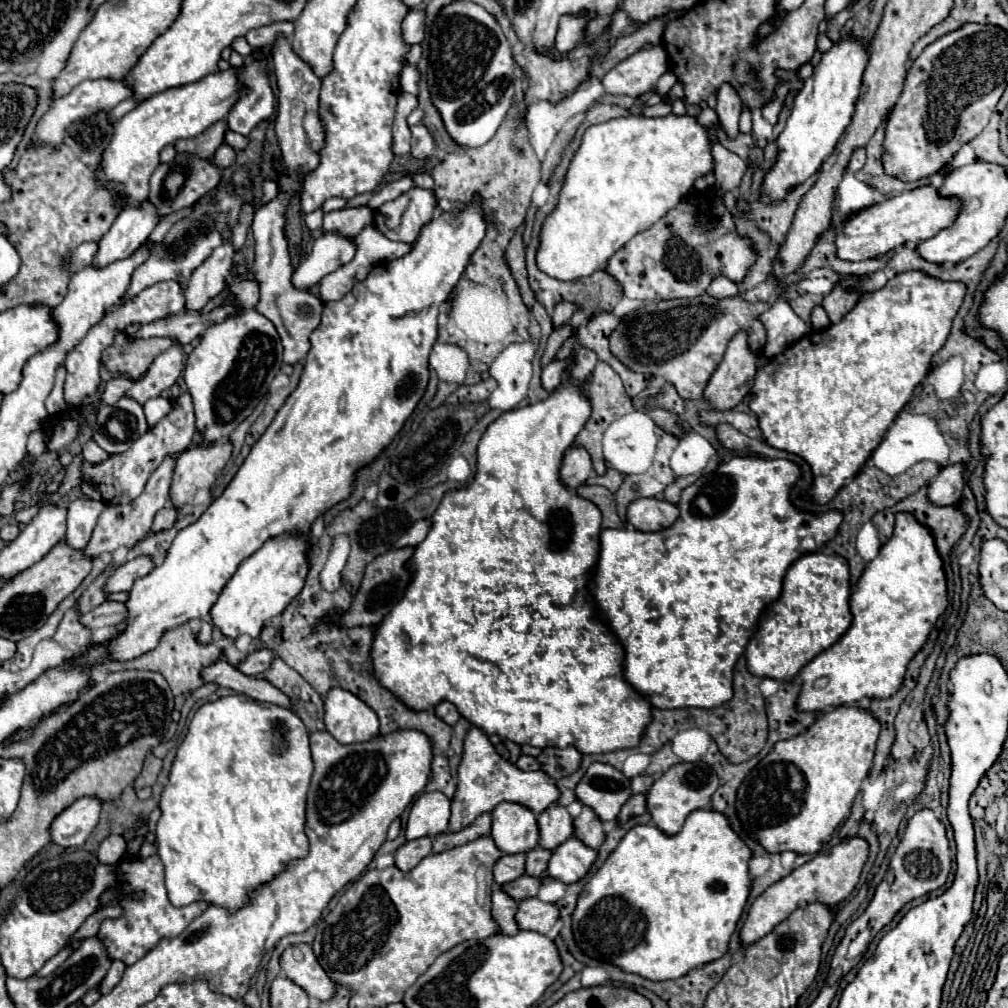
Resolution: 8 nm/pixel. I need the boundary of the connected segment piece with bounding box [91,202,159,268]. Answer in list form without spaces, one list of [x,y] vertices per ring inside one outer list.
[[[143,202],[141,208],[125,208],[119,212],[109,232],[99,240],[99,250],[91,262],[93,268],[105,268],[115,260],[123,260],[139,248],[151,230],[157,226],[159,216],[151,202]]]

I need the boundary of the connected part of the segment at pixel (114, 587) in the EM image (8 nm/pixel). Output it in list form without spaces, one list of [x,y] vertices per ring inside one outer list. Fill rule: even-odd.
[[[139,556],[123,566],[119,566],[113,576],[107,578],[103,592],[129,592],[133,582],[145,574],[149,574],[153,570],[153,560],[149,556]]]

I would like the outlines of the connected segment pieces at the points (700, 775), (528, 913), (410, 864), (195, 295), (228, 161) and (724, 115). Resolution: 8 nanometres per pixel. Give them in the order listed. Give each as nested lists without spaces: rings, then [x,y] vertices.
[[[699,760],[699,762],[681,762],[671,766],[659,780],[653,782],[653,786],[647,792],[647,812],[651,814],[653,824],[665,832],[665,834],[677,834],[685,822],[685,818],[693,812],[693,810],[701,810],[701,808],[709,808],[709,800],[713,796],[713,792],[719,786],[719,778],[715,776],[715,770]]]
[[[537,898],[521,900],[515,914],[519,930],[535,930],[541,934],[547,934],[549,928],[557,922],[557,918],[559,918],[557,906],[541,902]]]
[[[417,838],[411,842],[405,842],[403,846],[399,846],[393,852],[395,858],[395,866],[403,872],[409,872],[411,868],[415,868],[429,852],[431,852],[431,838]]]
[[[225,232],[223,236],[225,242],[213,250],[185,286],[185,312],[199,312],[211,298],[217,298],[227,288],[235,252],[231,246],[231,232]]]
[[[227,144],[219,146],[215,156],[213,156],[213,164],[223,170],[223,168],[229,168],[233,162],[235,162],[235,150],[231,146],[227,146]]]
[[[723,84],[717,92],[717,118],[719,118],[719,126],[725,130],[727,138],[733,140],[739,130],[737,130],[737,122],[739,122],[739,114],[741,114],[741,100],[735,92],[733,86]]]

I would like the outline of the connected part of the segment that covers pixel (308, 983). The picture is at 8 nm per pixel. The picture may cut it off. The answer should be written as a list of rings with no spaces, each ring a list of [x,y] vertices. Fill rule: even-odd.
[[[309,944],[287,946],[279,962],[283,974],[301,986],[311,998],[325,1002],[335,994],[335,982],[327,978]]]

